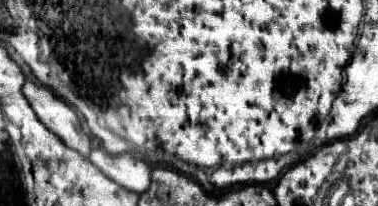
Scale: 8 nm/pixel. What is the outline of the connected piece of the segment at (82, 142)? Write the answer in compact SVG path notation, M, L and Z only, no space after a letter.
M25 82L23 92L39 116L39 120L53 132L57 134L67 146L71 146L75 152L81 156L89 158L91 146L89 146L89 136L81 130L77 114L71 110L71 106L55 96L51 90L43 86L35 86L33 82Z

